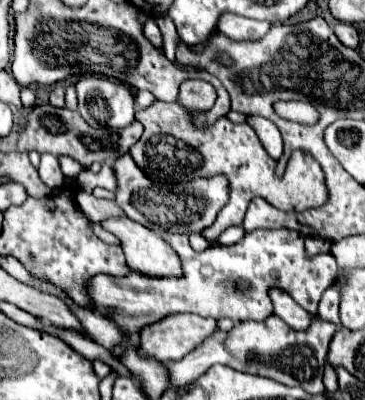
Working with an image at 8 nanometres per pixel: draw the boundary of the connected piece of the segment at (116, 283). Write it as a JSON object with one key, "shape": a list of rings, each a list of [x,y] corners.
{"shape":[[[284,228],[277,229],[277,231],[259,229],[259,231],[245,235],[235,245],[227,245],[227,247],[211,245],[209,249],[205,249],[201,253],[193,251],[189,245],[189,239],[183,235],[163,235],[163,239],[167,239],[167,243],[171,243],[171,247],[175,247],[177,255],[181,257],[183,271],[185,271],[183,279],[147,279],[145,275],[135,275],[135,271],[129,271],[129,275],[125,279],[97,275],[89,287],[89,295],[91,295],[91,299],[95,299],[97,311],[101,315],[109,317],[109,321],[117,323],[119,327],[127,327],[133,335],[139,333],[139,329],[143,325],[151,325],[171,313],[195,313],[195,315],[213,317],[213,319],[229,317],[233,321],[265,321],[273,313],[271,299],[267,293],[269,287],[285,289],[305,311],[315,315],[317,303],[319,303],[323,291],[335,283],[337,273],[339,273],[339,267],[337,267],[335,259],[331,259],[331,255],[307,257],[304,236]]]}

